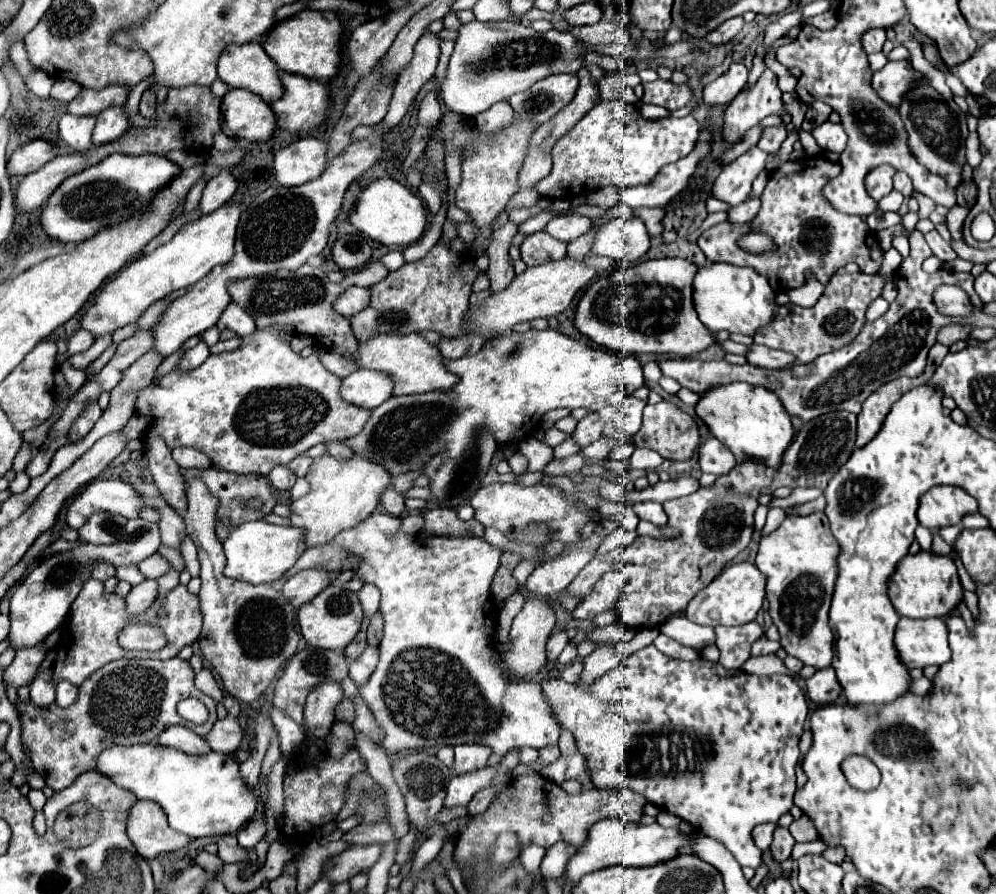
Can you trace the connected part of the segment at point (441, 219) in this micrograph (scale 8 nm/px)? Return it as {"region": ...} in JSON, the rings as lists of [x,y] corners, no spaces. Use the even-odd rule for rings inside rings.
{"region":[[[443,205],[433,218],[434,222],[431,223],[421,239],[404,249],[403,256],[405,262],[415,262],[422,259],[434,247],[442,234],[442,227],[446,220],[446,215],[447,211]]]}

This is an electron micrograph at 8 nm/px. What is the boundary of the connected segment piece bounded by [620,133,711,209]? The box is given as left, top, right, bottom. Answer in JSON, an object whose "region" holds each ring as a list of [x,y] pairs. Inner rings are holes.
{"region":[[[701,133],[697,147],[685,159],[661,167],[657,177],[647,185],[621,190],[620,202],[631,209],[665,207],[677,193],[681,193],[687,187],[699,161],[703,161],[709,155],[709,151],[711,151],[711,137],[707,133]]]}

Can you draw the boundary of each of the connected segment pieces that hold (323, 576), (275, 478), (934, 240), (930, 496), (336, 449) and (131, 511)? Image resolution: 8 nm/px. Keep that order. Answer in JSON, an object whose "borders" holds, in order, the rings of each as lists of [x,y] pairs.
{"borders":[[[[307,569],[307,571],[299,571],[297,575],[293,575],[281,589],[281,595],[295,607],[299,609],[303,603],[311,601],[313,597],[317,597],[325,587],[329,585],[327,579],[327,571],[323,569]]],[[[285,465],[273,467],[271,473],[269,473],[269,479],[271,479],[271,483],[273,483],[277,489],[291,489],[291,487],[295,485],[295,475],[293,475],[293,471],[289,471],[289,467],[285,467]]],[[[937,229],[925,233],[925,241],[927,241],[927,245],[931,247],[933,255],[939,257],[941,261],[951,261],[951,259],[957,257],[957,253],[955,253],[947,243],[945,243],[945,239],[937,233]]],[[[933,487],[933,491],[927,491],[921,497],[919,503],[919,523],[927,529],[935,527],[947,527],[947,525],[959,525],[961,519],[969,513],[977,513],[979,503],[975,497],[971,497],[961,487]]],[[[330,442],[330,452],[338,459],[348,460],[352,456],[352,451],[341,442]]],[[[95,479],[69,503],[67,523],[73,529],[79,529],[93,511],[111,511],[111,507],[115,507],[113,513],[127,519],[137,519],[141,505],[143,501],[129,483],[117,479]]]]}

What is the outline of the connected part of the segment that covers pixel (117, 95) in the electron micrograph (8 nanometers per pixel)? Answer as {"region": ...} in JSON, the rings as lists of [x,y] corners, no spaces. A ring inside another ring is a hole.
{"region":[[[109,85],[103,89],[83,89],[69,105],[69,113],[73,115],[99,115],[103,109],[111,105],[125,105],[129,95],[127,85]]]}

